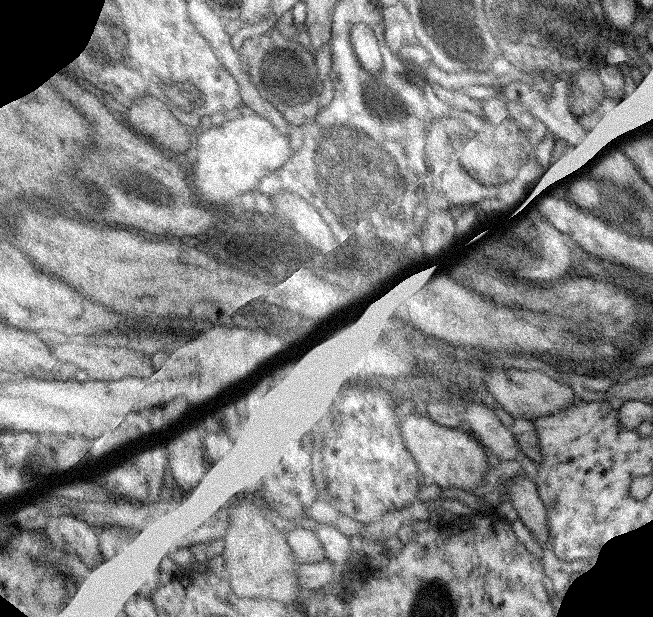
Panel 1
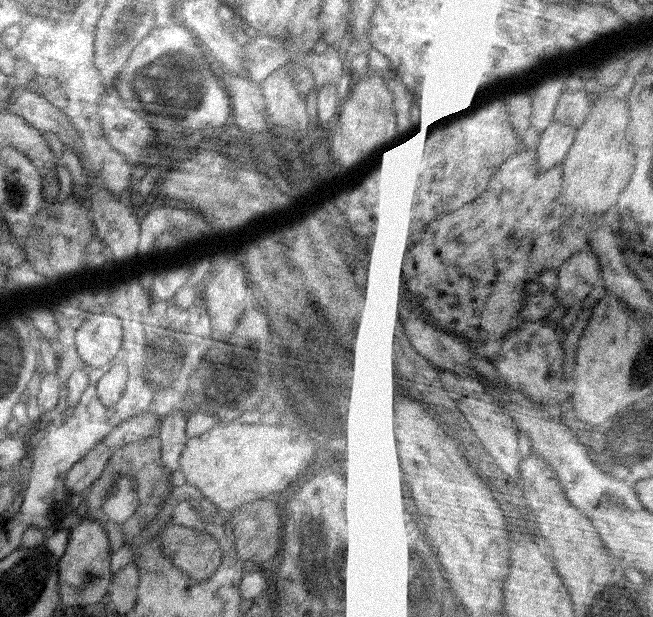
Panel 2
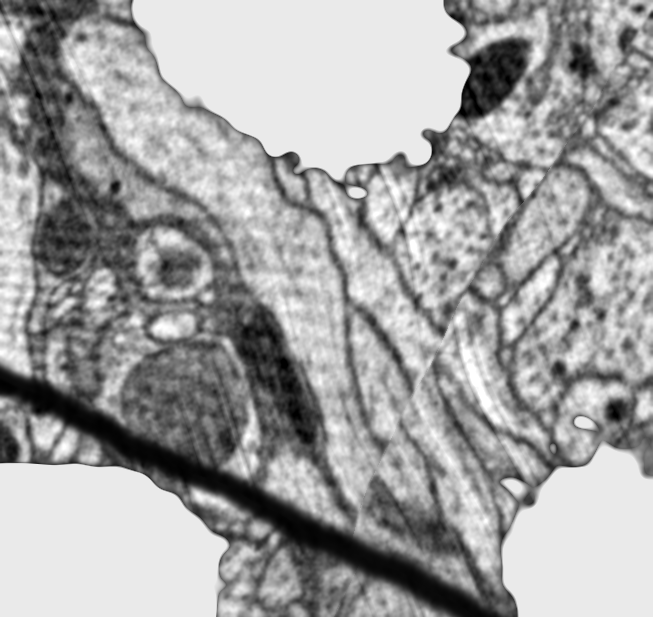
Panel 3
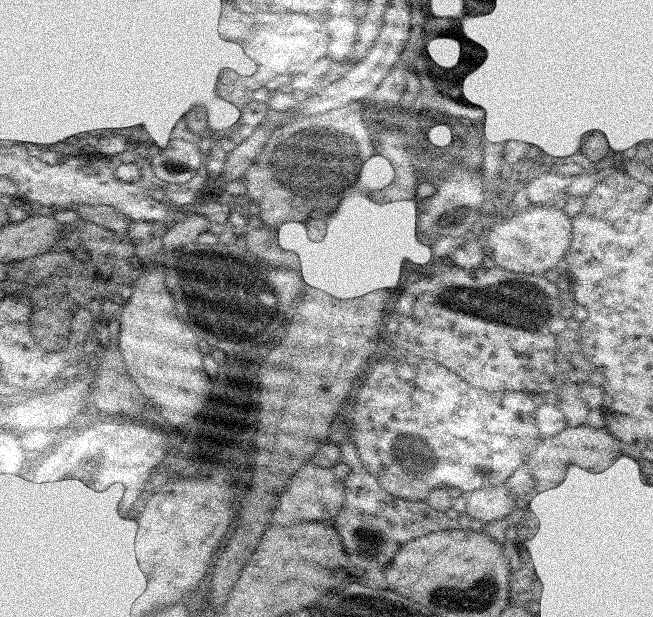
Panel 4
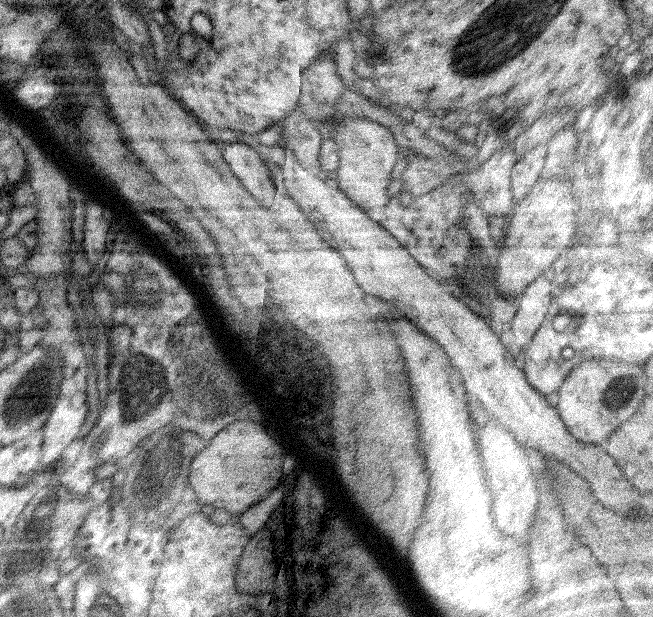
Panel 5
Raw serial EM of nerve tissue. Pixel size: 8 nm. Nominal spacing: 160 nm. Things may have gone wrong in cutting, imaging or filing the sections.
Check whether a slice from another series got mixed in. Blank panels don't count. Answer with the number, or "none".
none

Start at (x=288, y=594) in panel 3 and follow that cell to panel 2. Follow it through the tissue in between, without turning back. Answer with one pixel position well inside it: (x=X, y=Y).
(x=257, y=532)

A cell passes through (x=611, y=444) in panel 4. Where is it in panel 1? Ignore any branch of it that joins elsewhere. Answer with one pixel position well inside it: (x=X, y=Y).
(x=255, y=558)

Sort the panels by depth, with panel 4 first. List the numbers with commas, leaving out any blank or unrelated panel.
4, 2, 1, 5, 3

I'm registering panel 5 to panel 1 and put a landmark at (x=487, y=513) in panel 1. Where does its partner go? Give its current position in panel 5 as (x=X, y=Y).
(x=365, y=78)

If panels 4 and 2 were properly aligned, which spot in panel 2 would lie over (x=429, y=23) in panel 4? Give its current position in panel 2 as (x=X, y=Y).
(x=111, y=99)

